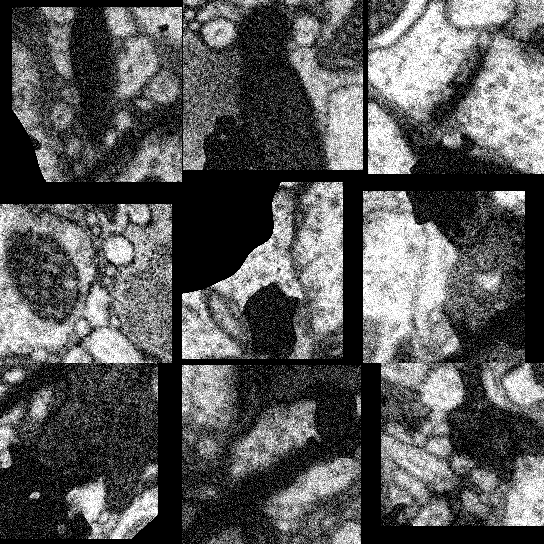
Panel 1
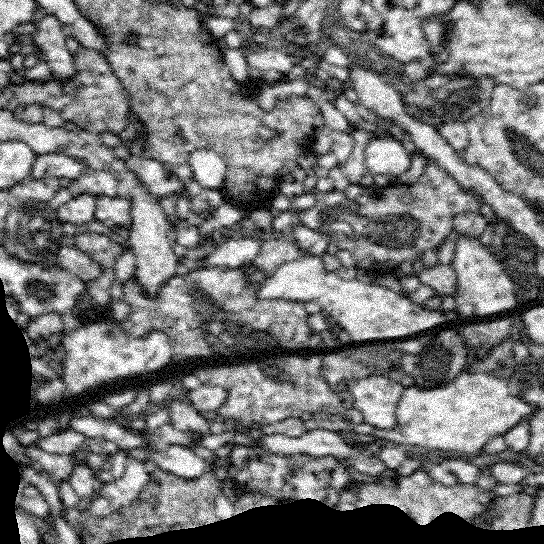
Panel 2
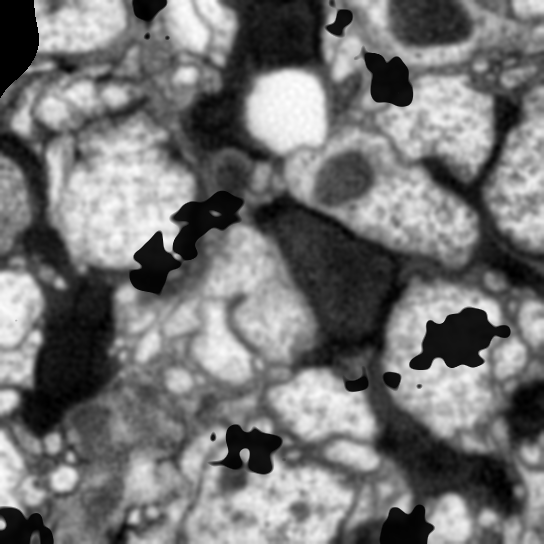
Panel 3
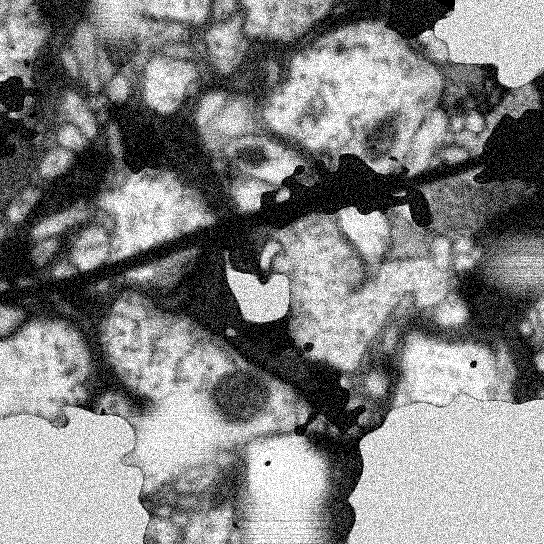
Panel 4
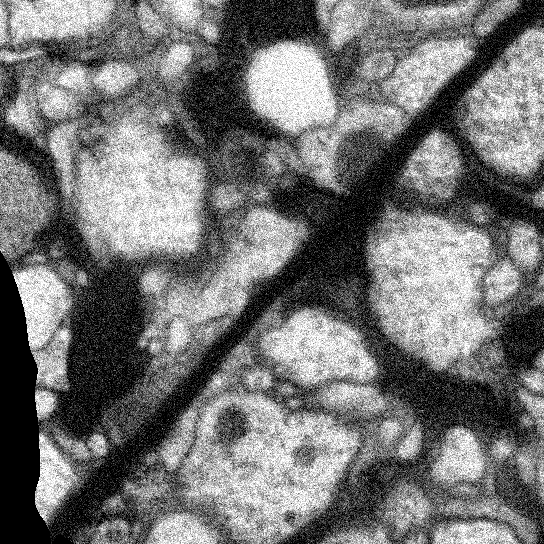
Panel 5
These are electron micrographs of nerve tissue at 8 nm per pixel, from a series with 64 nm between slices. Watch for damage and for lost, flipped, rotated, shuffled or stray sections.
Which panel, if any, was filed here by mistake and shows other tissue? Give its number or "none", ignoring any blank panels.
2

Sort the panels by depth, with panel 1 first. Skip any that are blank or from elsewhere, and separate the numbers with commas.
1, 4, 5, 3

